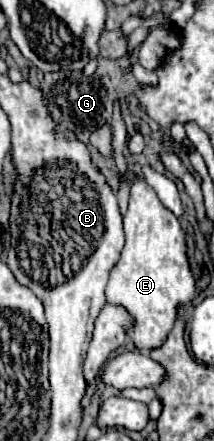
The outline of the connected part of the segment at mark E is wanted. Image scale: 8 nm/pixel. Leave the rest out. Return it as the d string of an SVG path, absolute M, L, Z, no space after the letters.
M135 178L131 182L129 210L123 218L123 228L125 246L119 262L111 270L107 302L121 304L129 310L135 318L135 326L129 330L133 344L137 348L151 350L161 346L165 336L171 332L177 318L177 306L189 304L195 296L195 280L189 270L185 232L177 216L161 204L145 178Z

